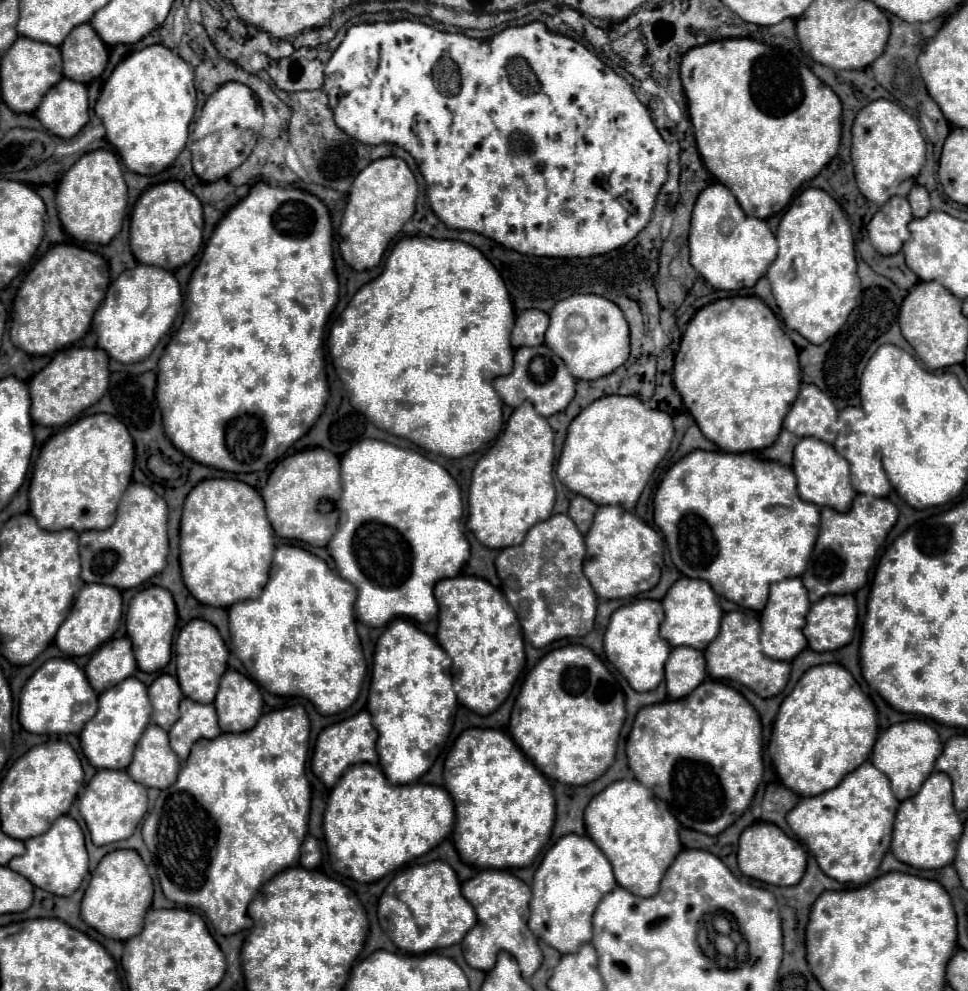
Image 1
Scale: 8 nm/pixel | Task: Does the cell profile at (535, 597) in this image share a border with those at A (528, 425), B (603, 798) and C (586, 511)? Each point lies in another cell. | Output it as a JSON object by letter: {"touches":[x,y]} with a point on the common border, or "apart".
{"A":{"touches":[526,533]},"B":"apart","C":{"touches":[575,524]}}

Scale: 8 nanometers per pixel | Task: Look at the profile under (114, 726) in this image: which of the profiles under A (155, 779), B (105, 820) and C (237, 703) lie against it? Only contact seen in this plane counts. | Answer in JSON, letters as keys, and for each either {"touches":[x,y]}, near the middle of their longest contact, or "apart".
{"A":{"touches":[135,745]},"B":{"touches":[111,768]},"C":"apart"}

